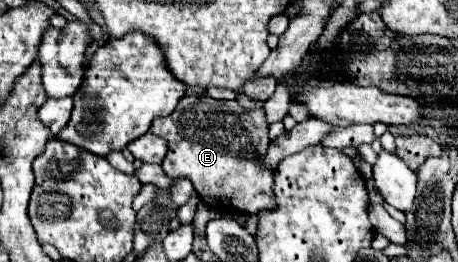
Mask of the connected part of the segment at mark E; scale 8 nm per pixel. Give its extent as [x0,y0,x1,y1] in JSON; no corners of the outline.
[150,95,276,213]

